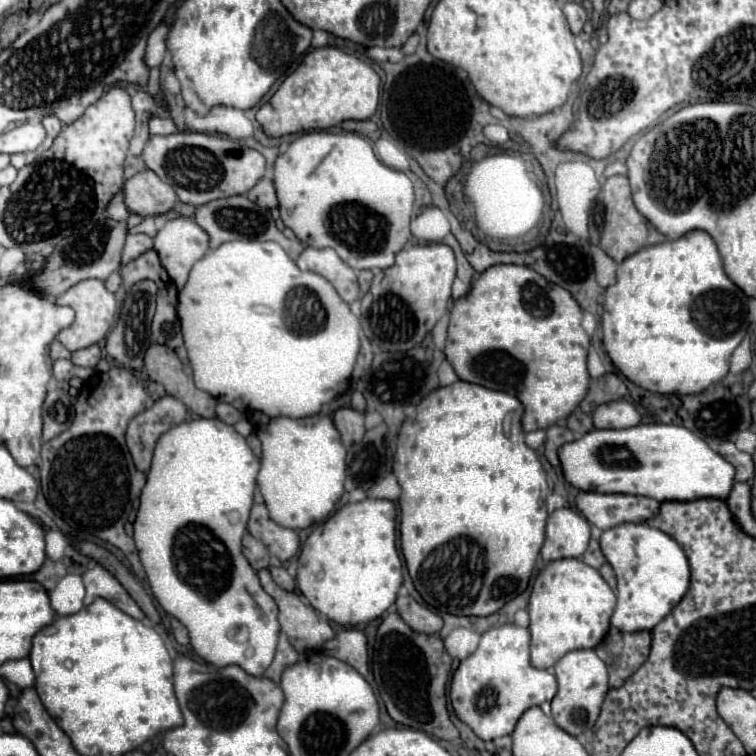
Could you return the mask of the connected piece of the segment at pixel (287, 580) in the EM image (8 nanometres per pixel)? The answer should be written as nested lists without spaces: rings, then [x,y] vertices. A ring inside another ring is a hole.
[[[270,568],[270,572],[272,572],[274,582],[276,582],[280,588],[284,588],[284,590],[288,590],[288,592],[294,592],[294,590],[296,590],[294,578],[292,578],[284,568]]]

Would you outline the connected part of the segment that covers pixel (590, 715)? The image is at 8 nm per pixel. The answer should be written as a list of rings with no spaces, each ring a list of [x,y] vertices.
[[[572,650],[560,658],[556,664],[558,692],[552,698],[552,718],[554,722],[572,736],[590,730],[600,714],[600,706],[608,692],[608,670],[606,664],[596,656],[594,650]]]

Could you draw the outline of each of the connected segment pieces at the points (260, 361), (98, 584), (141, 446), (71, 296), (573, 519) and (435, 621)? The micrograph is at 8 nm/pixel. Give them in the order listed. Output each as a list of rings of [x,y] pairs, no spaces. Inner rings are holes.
[[[234,240],[234,242],[224,242],[216,250],[210,250],[204,258],[200,258],[192,266],[186,286],[178,292],[176,310],[178,310],[178,318],[180,318],[180,326],[182,326],[182,336],[186,336],[186,350],[188,350],[190,366],[194,372],[194,384],[200,390],[212,394],[220,402],[228,402],[228,404],[236,406],[238,410],[258,410],[258,412],[268,414],[270,418],[276,418],[276,416],[304,418],[310,414],[318,414],[326,402],[330,402],[334,396],[338,396],[350,388],[352,368],[354,368],[354,362],[360,352],[358,318],[350,312],[348,304],[338,296],[338,292],[326,278],[322,278],[316,272],[302,272],[294,264],[294,260],[288,258],[288,254],[282,250],[282,246],[276,242],[268,242],[268,248],[264,248],[260,242],[254,242],[254,240]]]
[[[100,564],[88,568],[82,574],[84,586],[86,586],[86,598],[84,604],[88,606],[94,598],[106,598],[108,602],[112,602],[114,606],[118,606],[122,612],[130,614],[136,620],[144,620],[146,614],[140,610],[140,606],[130,598],[130,594],[124,590],[124,586]]]
[[[164,396],[156,400],[152,408],[140,412],[130,420],[128,432],[126,432],[126,444],[140,472],[150,470],[152,450],[156,446],[156,440],[172,426],[184,422],[186,416],[188,416],[188,410],[180,400],[172,396]]]
[[[86,280],[86,282],[72,286],[70,290],[66,290],[66,294],[60,294],[56,298],[56,304],[70,306],[72,310],[76,310],[74,322],[68,328],[60,330],[60,334],[56,336],[56,340],[60,340],[62,346],[66,346],[70,352],[88,348],[88,346],[104,340],[114,322],[114,314],[116,314],[116,298],[112,292],[108,292],[104,288],[104,282],[100,282],[100,280]]]
[[[572,508],[554,510],[548,516],[546,540],[542,546],[544,560],[580,558],[590,542],[590,524]]]
[[[398,598],[396,608],[400,618],[414,630],[424,634],[438,634],[442,628],[442,618],[432,614],[428,608],[420,606],[414,598]]]

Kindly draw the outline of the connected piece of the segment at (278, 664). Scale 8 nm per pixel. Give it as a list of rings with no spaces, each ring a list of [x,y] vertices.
[[[282,632],[282,634],[280,634],[280,640],[278,640],[278,650],[276,650],[274,662],[270,664],[270,668],[266,670],[264,676],[278,684],[278,682],[280,682],[280,674],[282,674],[282,670],[284,670],[286,666],[292,666],[296,660],[298,660],[298,654],[296,654],[296,650],[292,648],[292,644],[288,642],[286,634]]]

